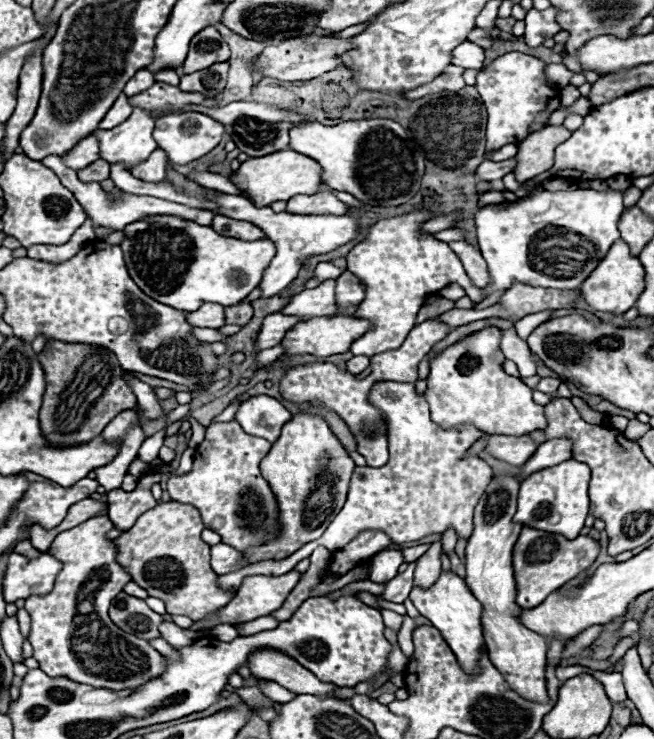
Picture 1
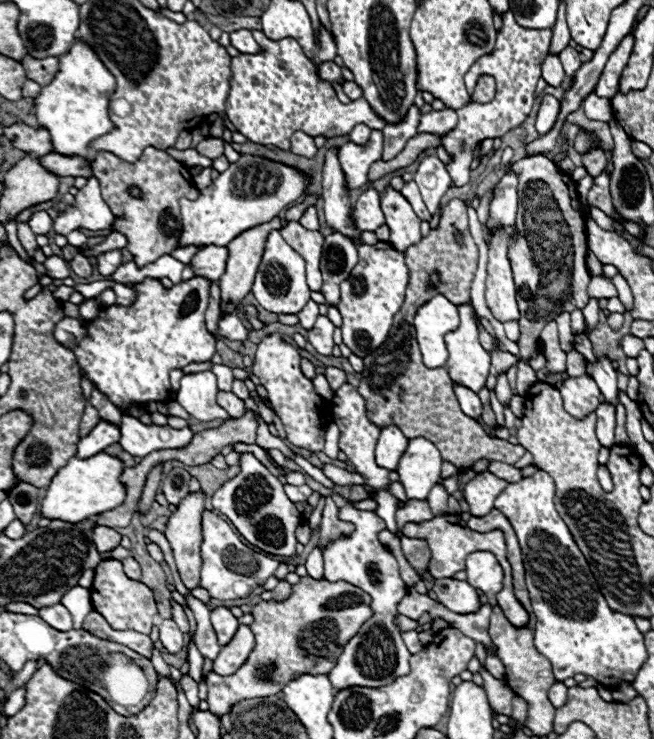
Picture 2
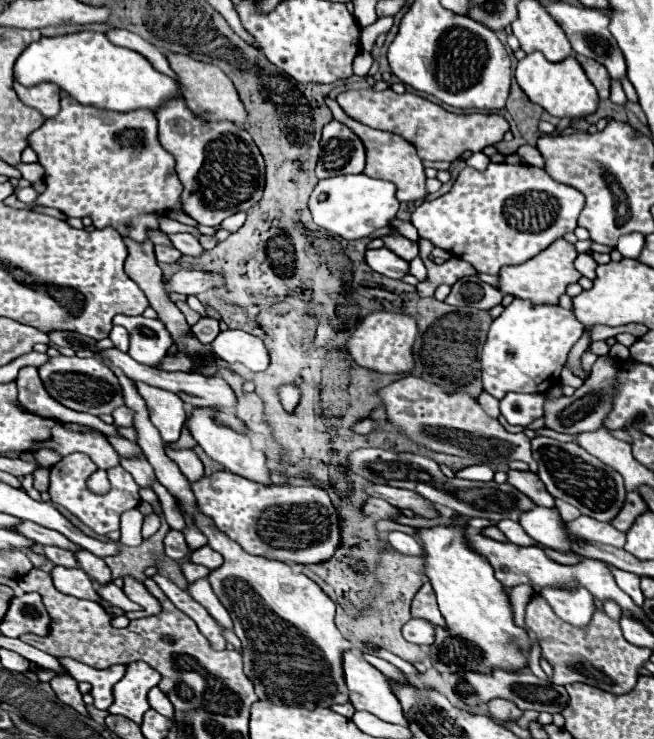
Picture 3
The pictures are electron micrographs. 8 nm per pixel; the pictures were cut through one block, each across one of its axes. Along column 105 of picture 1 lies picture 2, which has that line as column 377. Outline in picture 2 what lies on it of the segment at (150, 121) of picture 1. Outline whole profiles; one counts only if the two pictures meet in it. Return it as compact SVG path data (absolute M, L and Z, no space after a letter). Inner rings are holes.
M372 130L370 140L364 146L348 142L340 148L338 160L344 170L344 180L348 190L360 188L366 184L366 176L370 166L382 156L382 132Z

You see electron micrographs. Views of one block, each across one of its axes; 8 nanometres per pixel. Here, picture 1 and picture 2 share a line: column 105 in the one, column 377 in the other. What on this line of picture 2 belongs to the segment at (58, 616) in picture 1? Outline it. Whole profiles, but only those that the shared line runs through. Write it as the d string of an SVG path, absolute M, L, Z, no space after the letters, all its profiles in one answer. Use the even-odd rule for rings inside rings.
M350 502L340 508L339 518L354 524L356 530L350 538L334 542L324 550L324 578L328 578L330 582L346 580L352 586L358 586L364 592L368 592L374 604L374 618L368 618L368 622L364 622L358 634L348 640L342 656L338 658L328 678L336 690L348 686L380 688L388 682L394 682L398 676L410 672L410 652L404 646L400 628L396 626L398 604L404 598L404 594L408 594L408 588L400 578L396 558L378 540L378 532L386 530L386 524L374 512L358 510Z

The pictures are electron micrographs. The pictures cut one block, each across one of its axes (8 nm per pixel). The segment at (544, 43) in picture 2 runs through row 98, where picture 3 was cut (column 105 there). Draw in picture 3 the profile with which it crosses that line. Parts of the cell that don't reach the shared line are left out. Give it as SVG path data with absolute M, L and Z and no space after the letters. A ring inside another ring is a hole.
M68 454L58 464L52 466L48 494L50 494L50 500L54 504L60 504L60 506L68 508L74 516L78 516L96 534L108 534L108 532L120 528L120 516L122 516L122 512L138 506L138 502L140 502L138 490L140 488L136 488L136 482L132 480L132 476L128 476L128 472L122 466L114 466L114 468L108 468L108 480L110 480L108 494L94 494L86 486L86 480L96 470L98 468L90 460L90 456L86 456L86 454Z

